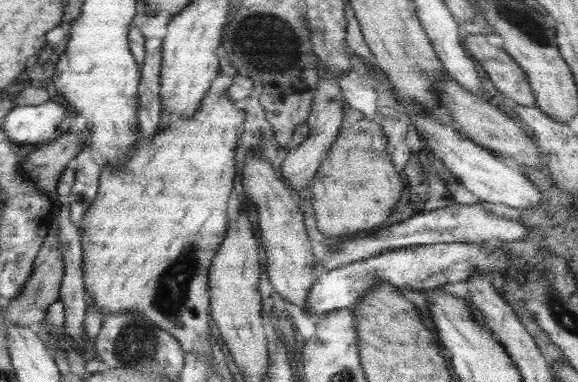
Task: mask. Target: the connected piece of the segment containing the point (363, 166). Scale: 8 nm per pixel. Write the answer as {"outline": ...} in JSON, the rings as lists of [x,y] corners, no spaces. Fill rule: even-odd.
{"outline":[[[344,102],[339,137],[331,144],[309,186],[319,232],[339,242],[354,238],[357,232],[375,232],[391,216],[404,188],[387,146],[382,127]]]}

